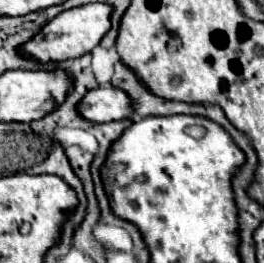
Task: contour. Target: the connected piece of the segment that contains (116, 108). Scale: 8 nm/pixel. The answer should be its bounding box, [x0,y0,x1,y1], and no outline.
[77,87,131,123]

